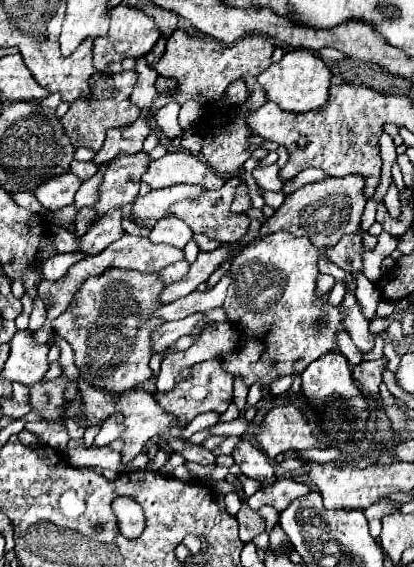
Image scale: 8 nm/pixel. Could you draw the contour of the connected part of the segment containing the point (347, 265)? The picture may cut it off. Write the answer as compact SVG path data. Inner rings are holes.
M360 228L360 232L356 234L348 234L348 236L342 236L342 240L332 248L328 250L328 258L340 266L342 270L346 272L362 272L362 256L364 256L364 244L362 244L362 236L364 236L364 230Z

